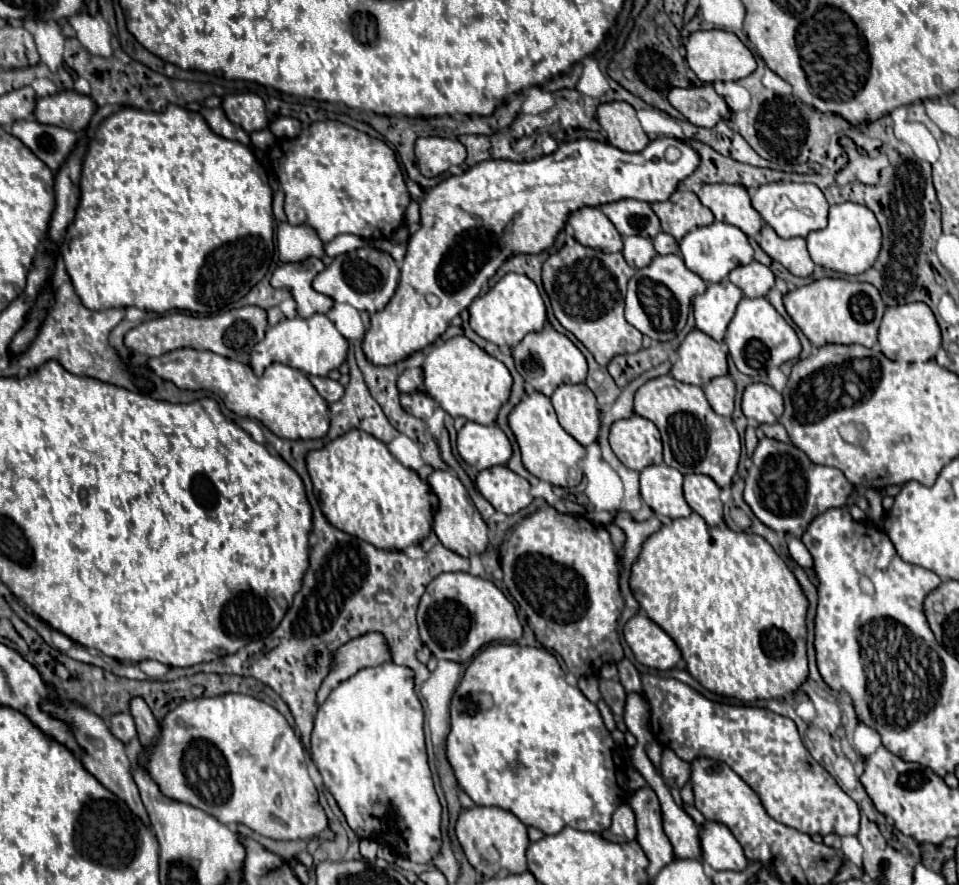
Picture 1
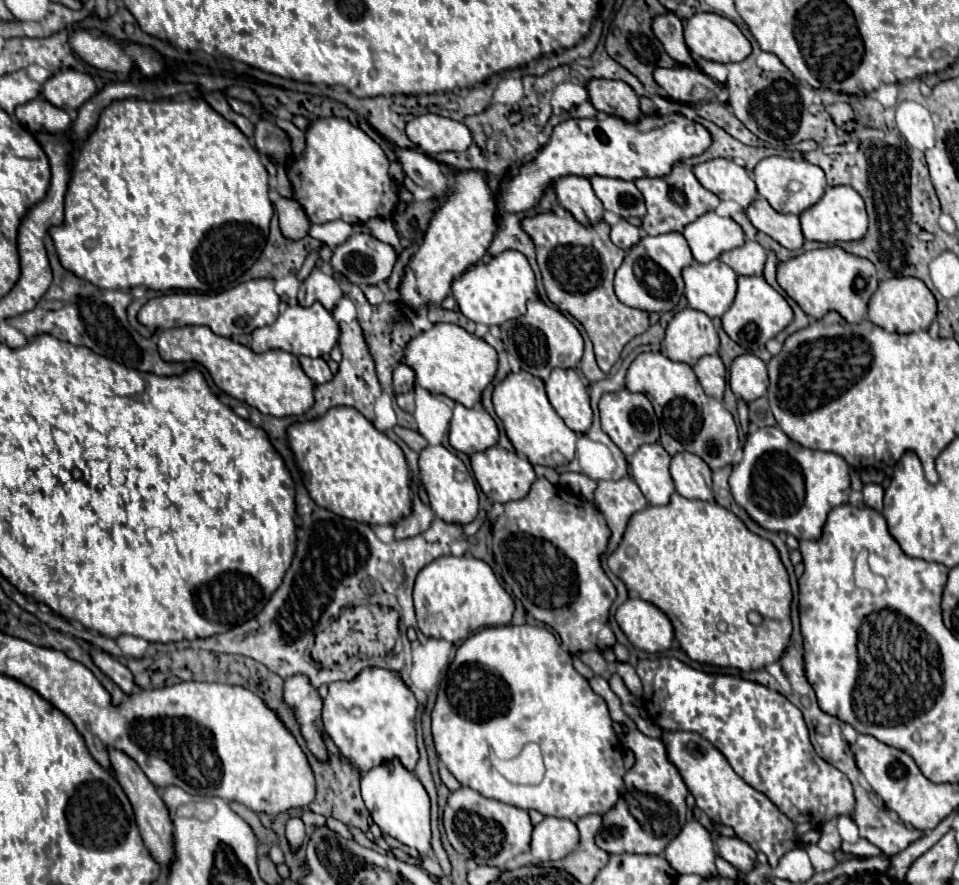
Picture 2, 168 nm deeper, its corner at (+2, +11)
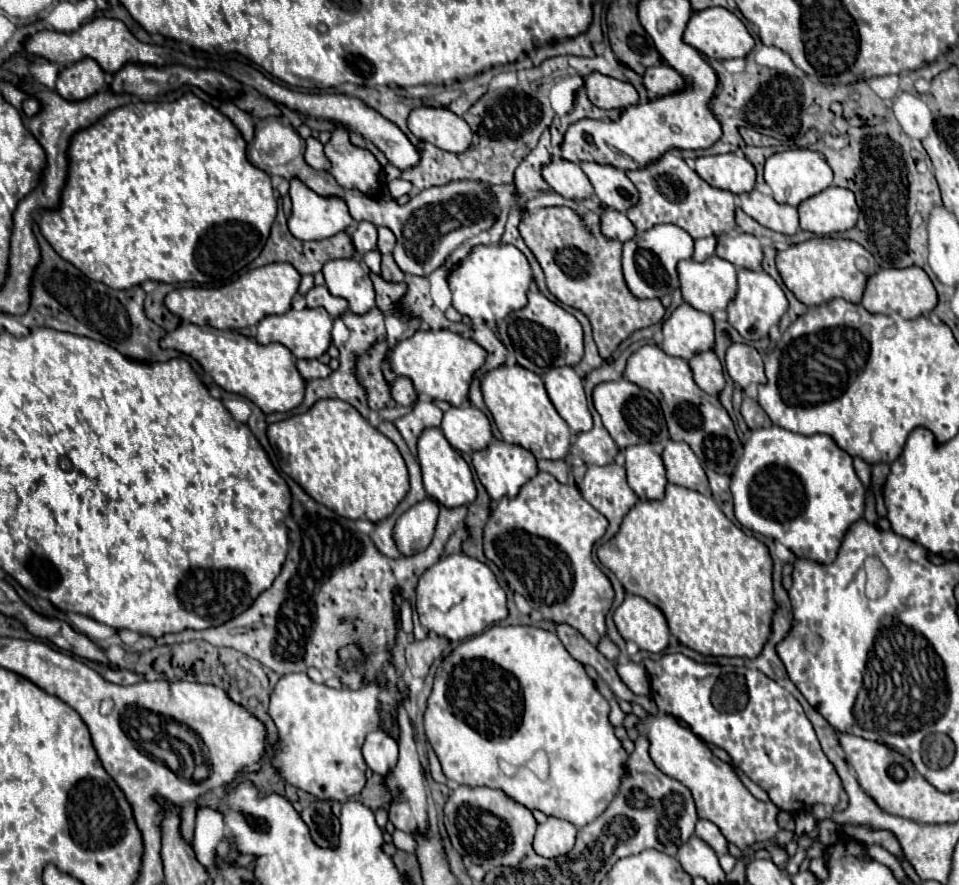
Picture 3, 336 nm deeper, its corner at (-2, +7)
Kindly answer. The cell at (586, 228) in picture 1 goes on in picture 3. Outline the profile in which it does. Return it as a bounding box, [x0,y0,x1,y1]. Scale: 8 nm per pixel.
[542,157,594,201]

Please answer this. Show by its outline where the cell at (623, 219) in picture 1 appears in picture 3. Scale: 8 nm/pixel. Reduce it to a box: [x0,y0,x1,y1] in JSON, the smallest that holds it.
[580,161,638,211]

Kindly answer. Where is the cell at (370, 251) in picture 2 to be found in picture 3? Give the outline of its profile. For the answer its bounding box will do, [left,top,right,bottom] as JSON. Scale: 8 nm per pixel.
[352,223,376,255]

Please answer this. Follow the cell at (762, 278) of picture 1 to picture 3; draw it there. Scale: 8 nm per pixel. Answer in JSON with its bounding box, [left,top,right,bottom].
[716,233,762,269]

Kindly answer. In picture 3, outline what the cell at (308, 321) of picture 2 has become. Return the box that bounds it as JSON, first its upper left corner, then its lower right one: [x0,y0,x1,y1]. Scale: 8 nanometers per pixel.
[256,307,332,359]

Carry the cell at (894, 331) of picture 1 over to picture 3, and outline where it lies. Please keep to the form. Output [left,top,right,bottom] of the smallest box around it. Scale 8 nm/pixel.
[862,265,938,319]

